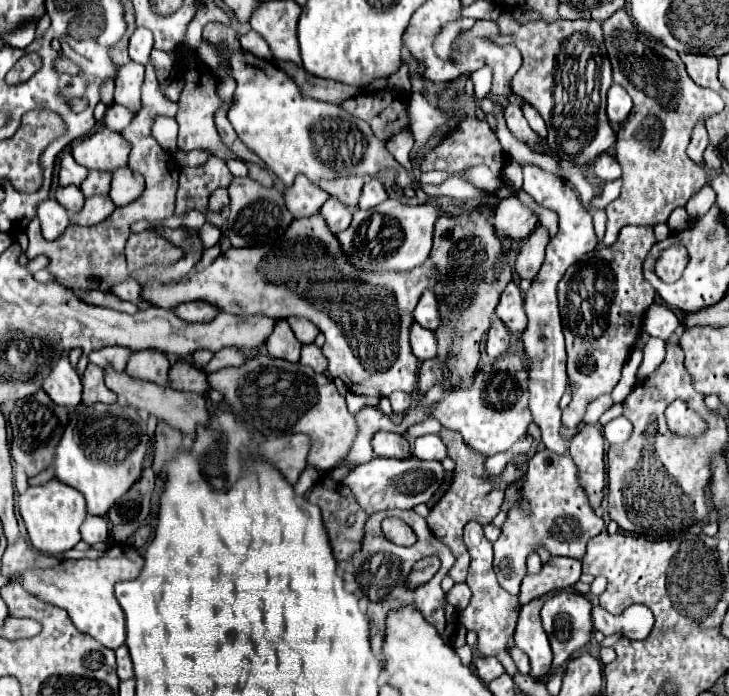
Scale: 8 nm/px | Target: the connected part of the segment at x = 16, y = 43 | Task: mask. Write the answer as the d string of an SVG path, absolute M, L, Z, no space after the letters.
M32 23L32 27L24 27L24 31L16 31L16 35L2 35L2 39L8 39L10 47L26 49L34 41L34 29L36 23Z

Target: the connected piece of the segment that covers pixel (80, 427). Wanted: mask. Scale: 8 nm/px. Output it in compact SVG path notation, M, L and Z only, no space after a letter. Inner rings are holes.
M82 403L80 409L70 411L68 425L56 447L54 477L66 485L78 489L84 495L88 515L102 517L102 515L106 515L108 507L112 507L112 503L116 503L116 499L120 499L120 495L124 495L124 491L128 491L128 487L132 487L132 483L140 477L142 463L148 453L148 445L150 445L150 435L146 429L146 419L134 407L118 405L118 403L112 403L112 405L104 405L104 403L84 405Z

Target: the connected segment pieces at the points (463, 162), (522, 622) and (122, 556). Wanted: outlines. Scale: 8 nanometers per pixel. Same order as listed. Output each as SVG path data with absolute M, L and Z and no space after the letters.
M462 119L458 129L450 133L450 137L440 143L436 149L432 149L424 161L422 161L422 171L446 171L446 173L460 173L468 167L474 167L474 165L488 165L494 175L502 175L502 169L504 169L504 151L502 151L502 145L498 143L494 131L490 129L490 125L482 119Z
M540 599L522 605L516 633L514 633L516 647L530 657L530 667L532 667L530 675L536 679L542 679L544 675L548 675L550 663L552 663L550 643L548 643L548 637L544 635L542 621L540 621L540 607L542 607Z
M112 545L106 555L98 559L70 559L50 569L28 569L20 575L22 587L44 603L52 603L66 609L74 625L100 641L108 649L118 649L126 641L122 607L114 597L114 583L124 579L136 579L142 567L140 553L130 545Z

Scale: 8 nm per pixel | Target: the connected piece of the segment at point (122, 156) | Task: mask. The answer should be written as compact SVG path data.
M102 127L92 135L76 141L72 145L72 157L86 169L114 171L128 163L128 141L118 133Z

